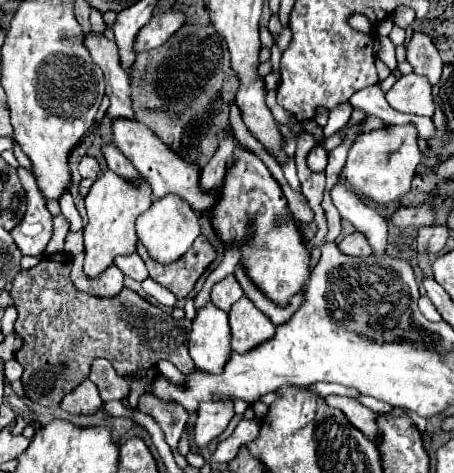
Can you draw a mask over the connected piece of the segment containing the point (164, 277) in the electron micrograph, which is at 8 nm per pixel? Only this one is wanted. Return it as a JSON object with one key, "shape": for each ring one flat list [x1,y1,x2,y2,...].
{"shape":[[199,236,193,242,193,246,179,260,175,260,175,264,159,264,159,262,151,260,147,256,143,244,137,244,137,254,143,258,143,262,149,270,149,276,157,284,171,290,177,296,177,300,185,300,189,296,189,292,193,290,199,276,217,258,215,248,207,242,205,236]]}

